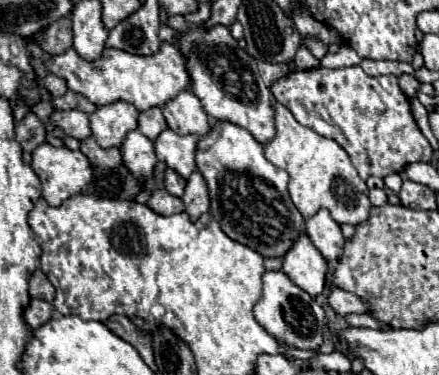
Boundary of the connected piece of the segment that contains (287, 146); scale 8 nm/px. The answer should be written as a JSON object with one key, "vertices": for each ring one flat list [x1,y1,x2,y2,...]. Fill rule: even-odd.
{"vertices":[[274,104,276,108,276,136,264,144,266,158,290,174,290,198,300,214,308,220,320,208,326,208,338,224,358,226,370,218,370,198,368,186,358,176,350,162,350,156,330,138,316,134,314,130,298,124,288,108]]}

